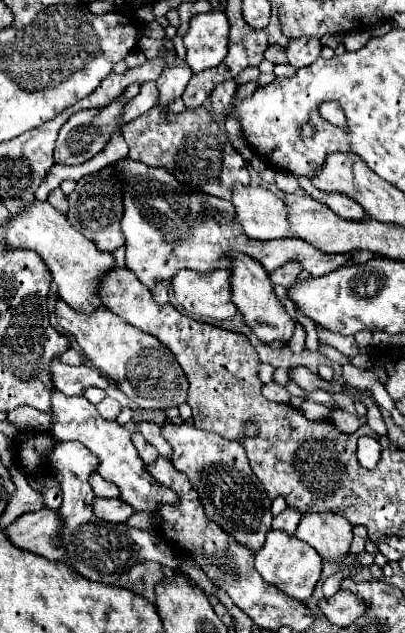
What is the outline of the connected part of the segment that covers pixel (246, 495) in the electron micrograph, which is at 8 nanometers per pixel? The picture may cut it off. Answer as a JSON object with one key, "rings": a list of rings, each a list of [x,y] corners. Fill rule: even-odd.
{"rings":[[[165,424],[161,426],[161,436],[171,444],[173,466],[183,472],[197,494],[203,494],[203,508],[211,520],[215,520],[223,530],[237,538],[243,546],[253,552],[265,542],[265,534],[271,528],[271,500],[267,498],[263,484],[253,474],[245,450],[239,442],[229,442],[217,434],[197,430],[193,424]]]}

